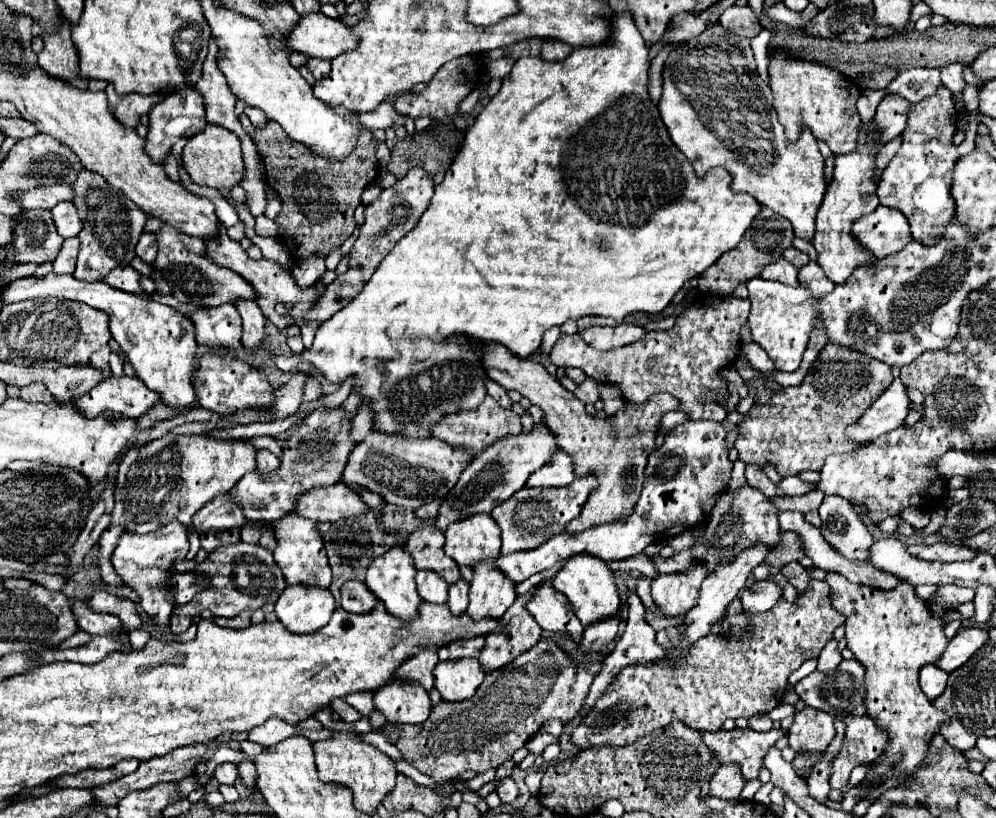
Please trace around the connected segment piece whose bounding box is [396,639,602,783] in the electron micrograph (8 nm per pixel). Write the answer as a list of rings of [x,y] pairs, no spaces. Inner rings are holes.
[[[538,641],[504,669],[488,673],[474,697],[458,703],[440,701],[422,725],[400,725],[396,747],[404,761],[438,783],[452,781],[464,771],[486,773],[524,747],[544,721],[574,719],[600,669],[598,657],[580,665],[554,641]]]

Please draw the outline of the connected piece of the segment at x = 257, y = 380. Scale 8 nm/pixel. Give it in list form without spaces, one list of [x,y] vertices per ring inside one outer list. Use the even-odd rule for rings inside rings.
[[[206,353],[200,357],[198,369],[192,375],[192,385],[200,407],[218,415],[234,415],[240,409],[268,411],[272,409],[272,401],[274,401],[274,387],[270,385],[264,373],[240,361],[238,357],[220,355],[220,353]]]

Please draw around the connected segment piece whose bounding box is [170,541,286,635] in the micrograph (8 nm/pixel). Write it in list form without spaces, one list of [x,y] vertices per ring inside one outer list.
[[[242,541],[236,545],[218,547],[206,557],[204,563],[196,565],[192,571],[208,579],[208,585],[206,591],[200,591],[190,603],[182,607],[174,607],[172,621],[170,621],[170,631],[174,635],[186,631],[192,619],[200,615],[204,609],[208,609],[216,617],[236,617],[246,609],[256,611],[266,603],[276,603],[280,593],[286,589],[286,581],[272,553],[268,549],[262,549],[260,545],[250,545]]]

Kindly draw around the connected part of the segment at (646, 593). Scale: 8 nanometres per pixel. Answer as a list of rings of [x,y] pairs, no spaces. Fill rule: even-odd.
[[[638,579],[636,581],[636,593],[642,599],[646,609],[650,609],[652,613],[658,613],[658,609],[654,609],[654,601],[650,597],[650,579]]]

